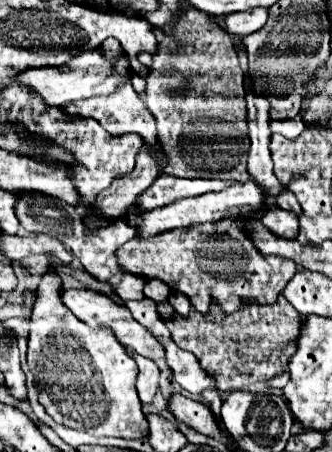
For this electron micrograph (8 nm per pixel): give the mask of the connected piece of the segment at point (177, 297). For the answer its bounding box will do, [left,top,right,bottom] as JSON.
[168,293,190,317]

